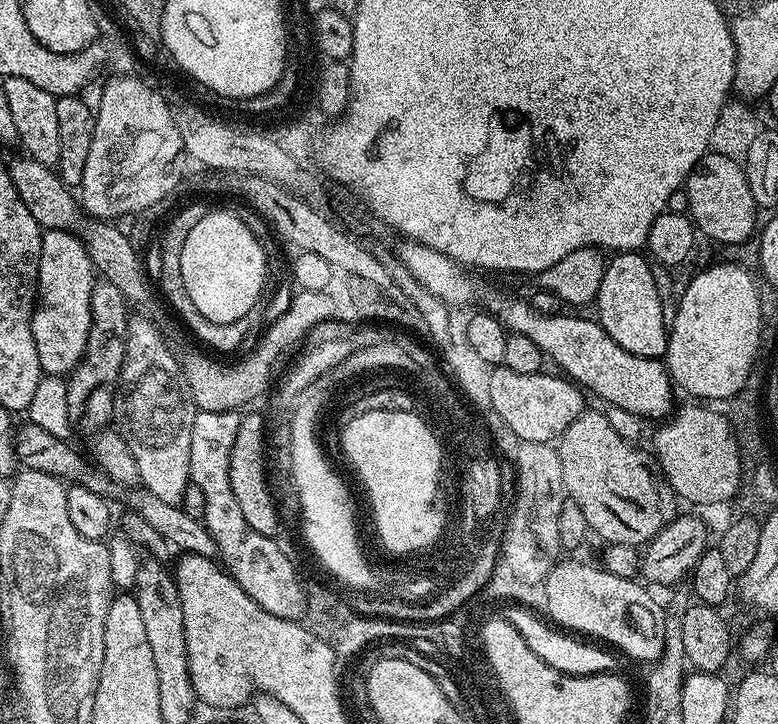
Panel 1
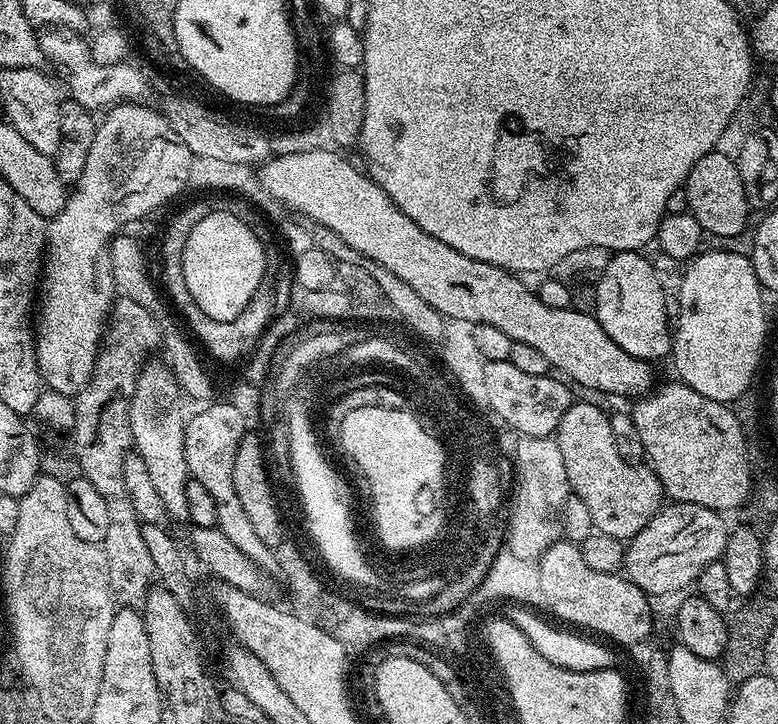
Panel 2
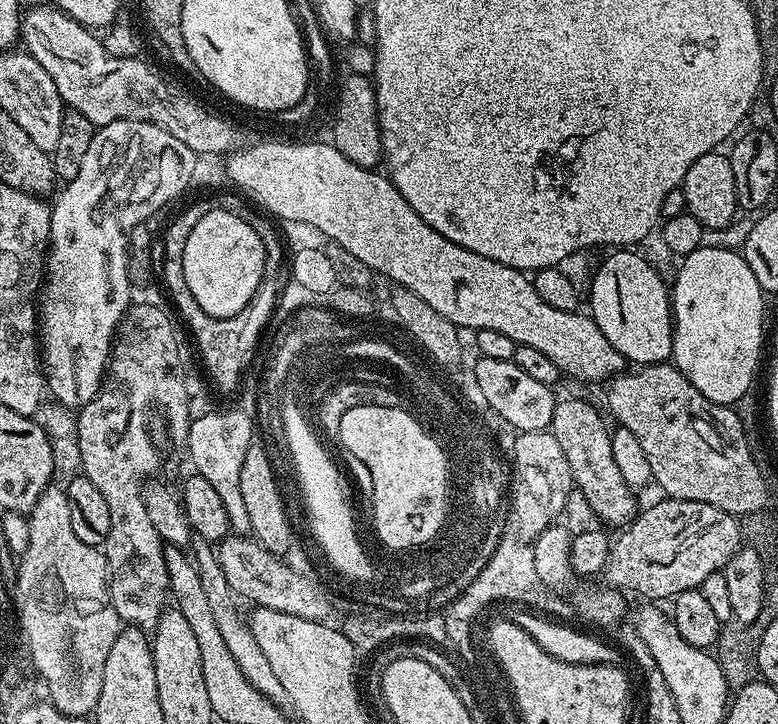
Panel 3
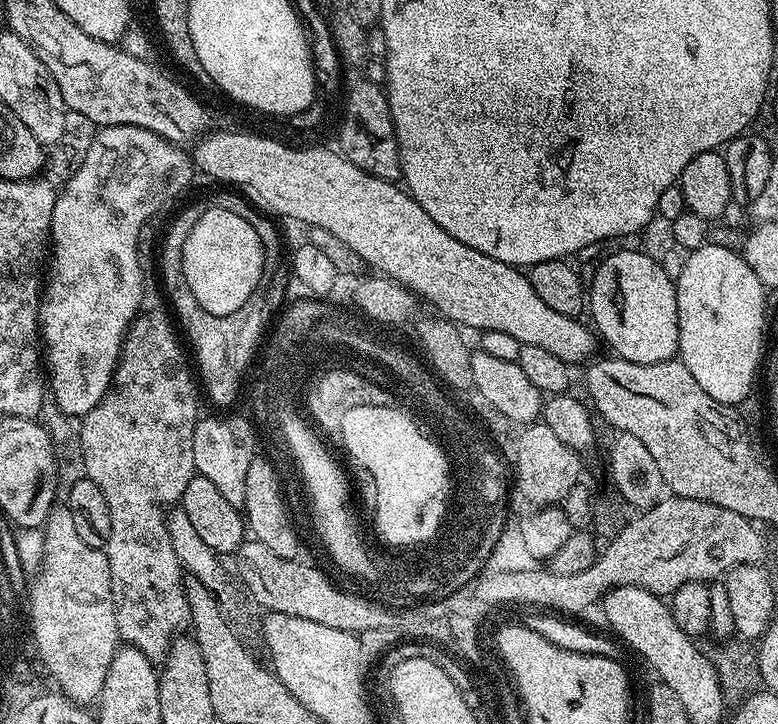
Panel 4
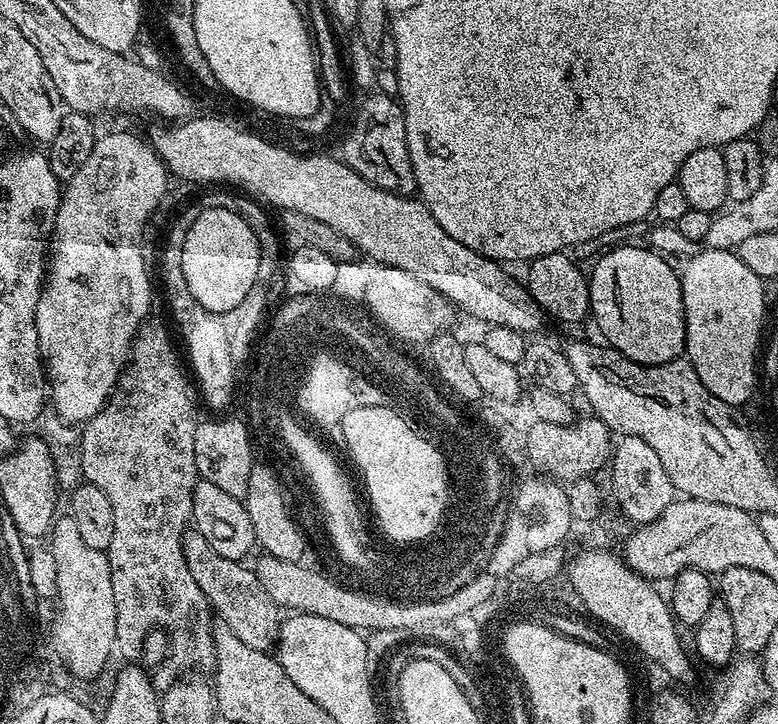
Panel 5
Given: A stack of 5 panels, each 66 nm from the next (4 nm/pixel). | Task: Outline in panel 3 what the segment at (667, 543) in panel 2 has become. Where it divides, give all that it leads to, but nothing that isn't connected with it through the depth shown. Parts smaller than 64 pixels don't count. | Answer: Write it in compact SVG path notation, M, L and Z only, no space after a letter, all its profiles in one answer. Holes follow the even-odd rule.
M660 498L657 504L652 504L648 509L641 511L636 519L631 524L623 529L624 532L620 537L611 541L611 548L609 550L608 560L605 562L605 568L608 570L609 579L613 583L618 583L620 587L628 587L632 592L633 597L643 599L648 602L665 602L671 601L678 594L682 594L691 588L699 588L702 582L706 582L706 578L710 578L710 574L721 571L726 566L726 562L730 562L732 555L738 551L742 546L742 537L740 535L740 522L737 517L730 515L726 510L718 510L718 506L706 506L706 502L690 502L689 500L673 500L671 498Z

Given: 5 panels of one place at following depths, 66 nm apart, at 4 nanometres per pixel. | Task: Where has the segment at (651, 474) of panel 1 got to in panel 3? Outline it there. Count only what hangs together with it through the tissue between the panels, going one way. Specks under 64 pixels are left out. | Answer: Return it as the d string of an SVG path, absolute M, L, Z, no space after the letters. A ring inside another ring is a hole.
M561 399L554 410L550 431L554 438L558 438L558 446L562 446L566 462L570 462L575 491L586 494L586 502L594 506L597 521L604 526L631 524L638 515L637 493L626 486L618 465L614 463L614 454L610 451L610 428L604 425L599 410L584 400Z

